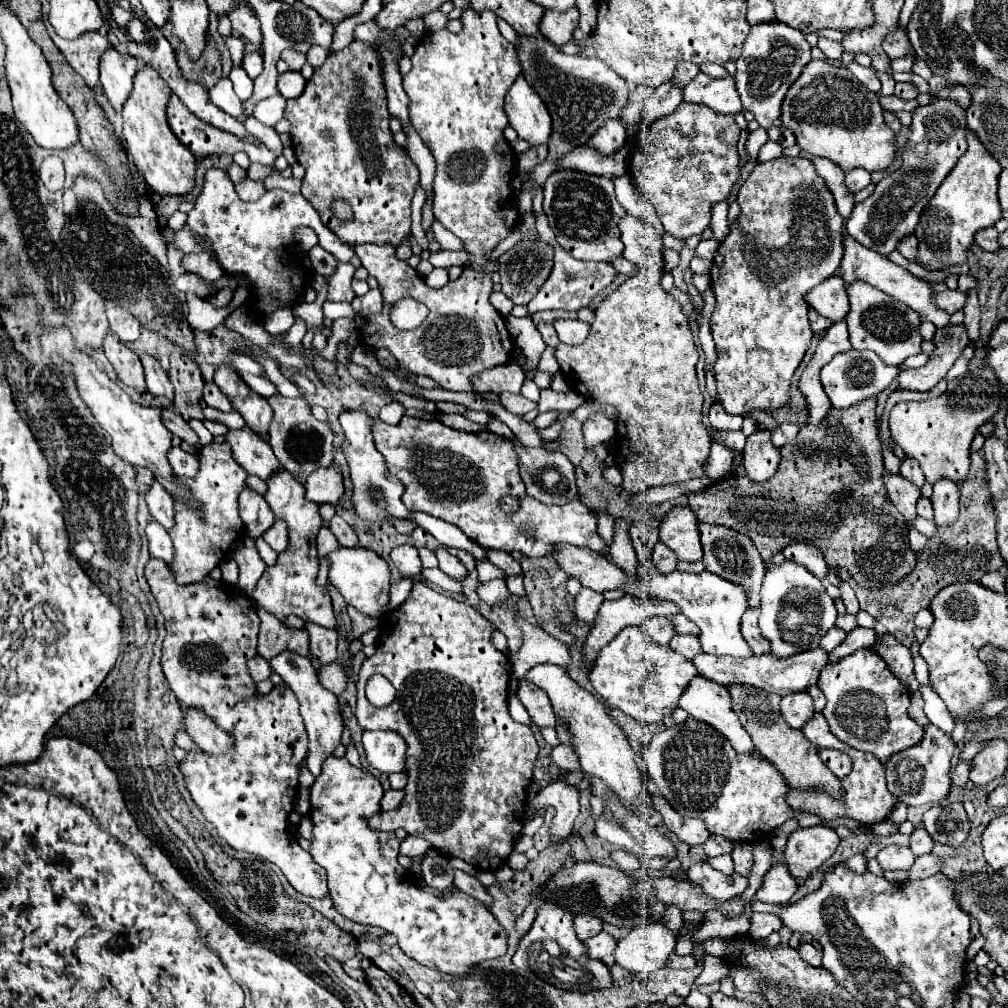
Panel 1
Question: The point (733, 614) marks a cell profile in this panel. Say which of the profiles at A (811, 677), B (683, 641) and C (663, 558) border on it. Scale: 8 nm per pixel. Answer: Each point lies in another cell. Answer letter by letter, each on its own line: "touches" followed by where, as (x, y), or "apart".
A: touches (727, 655)
B: touches (701, 644)
C: touches (666, 573)

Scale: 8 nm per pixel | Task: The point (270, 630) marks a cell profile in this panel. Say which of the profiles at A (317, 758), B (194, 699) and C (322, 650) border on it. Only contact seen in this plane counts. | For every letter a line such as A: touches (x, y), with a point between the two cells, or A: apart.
A: touches (291, 651)
B: touches (259, 630)
C: touches (309, 641)

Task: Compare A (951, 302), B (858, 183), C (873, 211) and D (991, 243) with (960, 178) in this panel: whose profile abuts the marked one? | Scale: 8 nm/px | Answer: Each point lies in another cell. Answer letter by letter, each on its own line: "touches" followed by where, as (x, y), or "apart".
A: apart
B: apart
C: touches (943, 180)
D: touches (980, 230)

